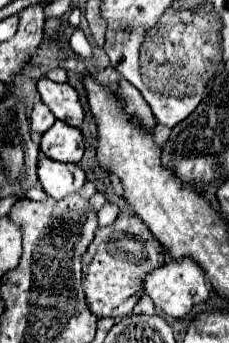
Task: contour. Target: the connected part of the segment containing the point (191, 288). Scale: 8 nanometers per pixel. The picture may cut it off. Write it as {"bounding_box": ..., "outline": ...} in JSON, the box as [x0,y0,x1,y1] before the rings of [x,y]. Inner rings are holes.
{"bounding_box":[145,257,209,317],"outline":[[[191,257],[171,259],[169,263],[153,269],[153,273],[149,273],[149,277],[145,279],[145,293],[153,299],[157,307],[163,309],[165,315],[171,315],[171,317],[185,317],[195,303],[201,303],[209,297],[205,271],[197,267]]]}

